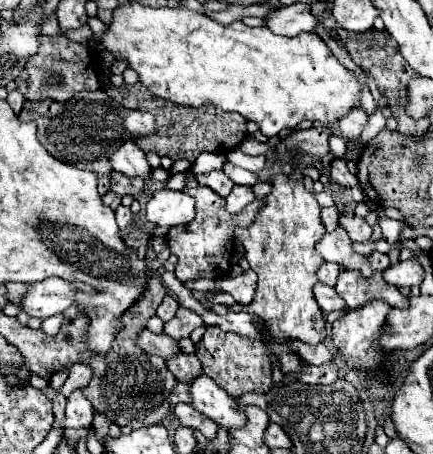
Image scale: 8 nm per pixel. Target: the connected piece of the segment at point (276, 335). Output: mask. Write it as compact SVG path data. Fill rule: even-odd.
M295 171L295 175L279 175L271 185L273 185L273 189L265 197L267 205L265 205L263 213L259 213L259 217L255 219L255 225L251 225L247 229L235 229L235 241L245 249L245 259L249 261L251 269L259 277L255 297L253 297L251 305L243 307L243 311L251 313L253 321L263 325L263 341L267 343L267 353L277 359L277 367L281 369L281 373L287 373L287 375L297 373L297 381L301 381L301 383L329 385L339 379L339 369L335 363L325 363L321 367L315 367L315 365L303 361L295 349L291 349L293 341L301 341L307 345L319 345L327 337L325 315L313 297L313 287L319 283L317 271L325 263L323 257L319 257L319 253L315 251L315 243L325 235L325 229L323 229L323 223L319 217L321 207L315 201L315 195L303 187L303 177L299 171Z

